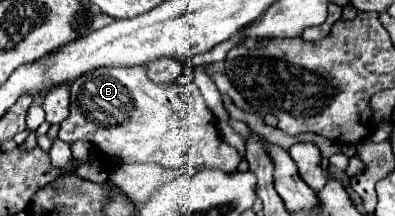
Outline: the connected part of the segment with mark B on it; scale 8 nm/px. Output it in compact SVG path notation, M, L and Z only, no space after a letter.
M146 66L96 68L74 80L70 84L70 118L60 124L58 138L68 144L74 140L92 142L102 152L106 168L114 168L116 164L152 162L164 168L200 164L204 168L220 168L224 172L234 172L242 160L240 152L220 138L216 118L194 84L156 84L146 76Z

